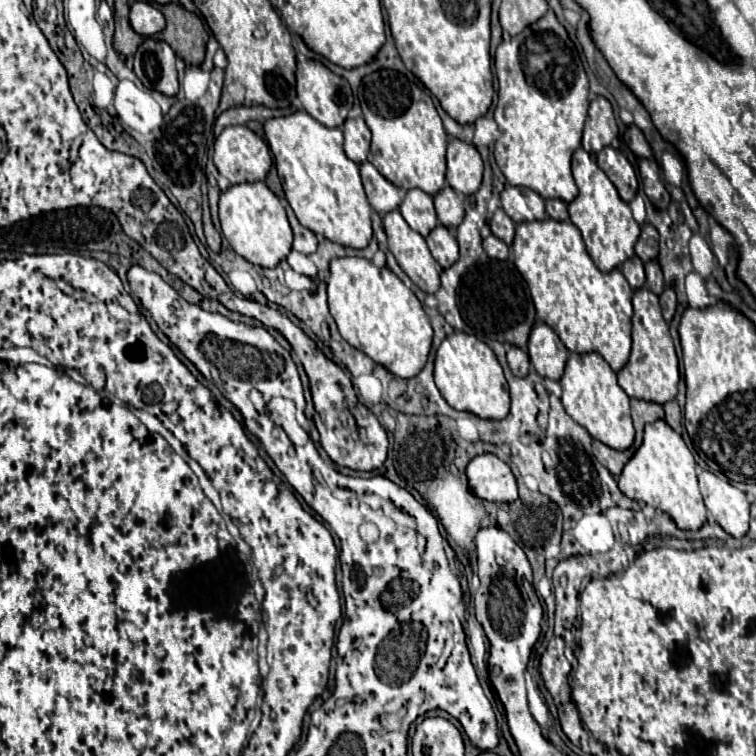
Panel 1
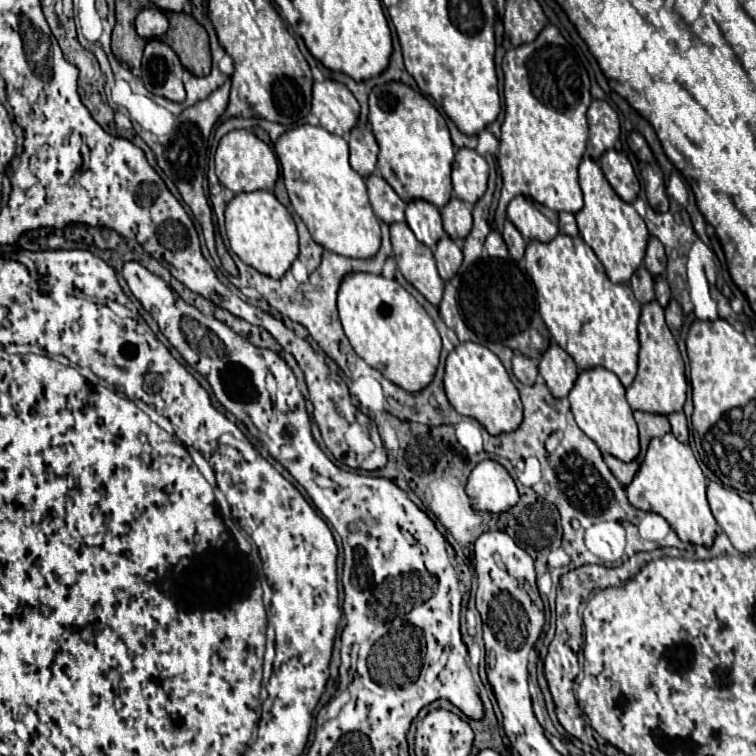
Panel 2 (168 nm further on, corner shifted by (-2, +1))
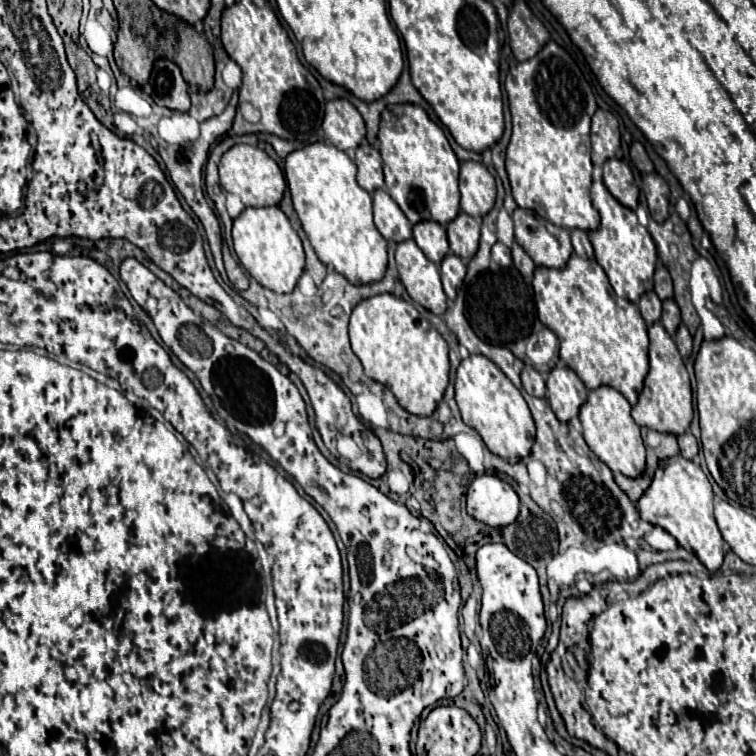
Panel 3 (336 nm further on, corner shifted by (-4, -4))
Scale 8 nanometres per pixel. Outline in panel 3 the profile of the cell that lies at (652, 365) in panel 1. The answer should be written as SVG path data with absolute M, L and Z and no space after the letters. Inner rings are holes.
M654 322L648 328L648 336L650 336L650 348L648 348L650 370L644 380L644 388L638 396L638 402L632 406L632 416L638 426L646 426L646 428L668 432L668 434L682 434L688 430L692 412L694 412L688 372L684 368L682 356L672 336L666 332L666 328L660 322Z

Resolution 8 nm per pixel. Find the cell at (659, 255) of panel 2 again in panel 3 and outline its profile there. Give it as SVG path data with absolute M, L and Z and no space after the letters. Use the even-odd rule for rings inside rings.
M664 264L656 266L656 272L654 272L654 292L660 296L660 300L672 298L672 280L670 280L670 274L668 274Z

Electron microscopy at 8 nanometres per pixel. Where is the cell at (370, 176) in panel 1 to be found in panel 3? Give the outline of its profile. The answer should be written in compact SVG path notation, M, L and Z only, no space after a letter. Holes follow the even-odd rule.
M386 190L374 192L374 224L386 240L402 242L412 236L412 224Z

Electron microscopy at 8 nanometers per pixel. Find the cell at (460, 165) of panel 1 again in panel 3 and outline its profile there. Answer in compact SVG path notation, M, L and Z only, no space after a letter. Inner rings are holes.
M482 162L460 164L460 208L470 216L484 216L494 206L496 184L494 176Z

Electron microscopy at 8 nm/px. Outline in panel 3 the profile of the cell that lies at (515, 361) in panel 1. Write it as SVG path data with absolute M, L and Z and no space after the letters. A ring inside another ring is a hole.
M524 366L520 378L522 378L522 386L526 388L528 394L538 396L538 398L544 398L544 394L546 394L546 384L544 384L542 374L540 374L536 368Z

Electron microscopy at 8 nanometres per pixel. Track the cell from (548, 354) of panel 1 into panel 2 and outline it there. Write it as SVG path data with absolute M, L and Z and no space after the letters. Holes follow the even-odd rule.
M554 343L542 353L538 369L556 399L566 397L578 379L576 363L564 349L560 349Z

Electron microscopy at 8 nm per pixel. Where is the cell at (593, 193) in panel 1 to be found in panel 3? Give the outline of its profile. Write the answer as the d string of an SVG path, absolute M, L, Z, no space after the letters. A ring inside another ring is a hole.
M594 180L590 186L592 204L600 214L600 226L596 230L588 230L588 238L594 248L594 256L598 264L604 268L616 296L626 298L630 302L638 302L638 296L646 290L652 290L652 274L656 268L656 244L650 232L638 224L636 214L622 206L604 186L602 180Z

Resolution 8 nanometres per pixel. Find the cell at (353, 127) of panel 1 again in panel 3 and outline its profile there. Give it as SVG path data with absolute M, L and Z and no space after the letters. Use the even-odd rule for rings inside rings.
M362 140L360 146L356 148L354 162L358 166L358 184L366 192L374 192L384 186L384 176L382 176L382 158L380 152L368 142Z

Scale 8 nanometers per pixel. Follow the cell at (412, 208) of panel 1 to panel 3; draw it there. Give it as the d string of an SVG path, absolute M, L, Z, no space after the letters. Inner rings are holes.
M424 220L414 224L414 240L418 248L436 264L440 264L442 256L448 254L446 228L434 220Z

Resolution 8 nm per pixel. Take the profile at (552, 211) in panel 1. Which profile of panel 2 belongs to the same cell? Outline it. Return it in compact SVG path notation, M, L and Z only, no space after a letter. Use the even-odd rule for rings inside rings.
M560 213L560 233L578 237L578 227L576 227L576 219L572 213Z

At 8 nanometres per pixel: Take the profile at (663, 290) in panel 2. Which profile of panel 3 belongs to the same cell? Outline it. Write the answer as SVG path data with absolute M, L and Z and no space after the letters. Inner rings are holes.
M672 298L662 302L662 324L674 336L678 324L680 324L680 310L678 310L678 306L676 306L676 302Z

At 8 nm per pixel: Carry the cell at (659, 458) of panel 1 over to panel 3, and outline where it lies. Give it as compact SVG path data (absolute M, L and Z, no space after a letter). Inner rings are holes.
M676 454L658 460L652 484L638 500L638 514L642 520L670 532L682 548L694 552L700 562L714 572L720 568L724 558L724 540L712 514L712 500L712 486L702 468L696 462Z

